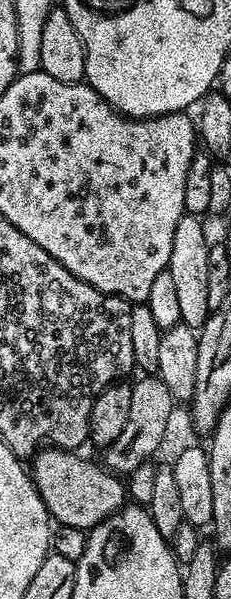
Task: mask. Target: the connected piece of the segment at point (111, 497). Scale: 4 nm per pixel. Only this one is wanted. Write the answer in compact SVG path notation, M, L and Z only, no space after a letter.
M41 448L31 459L30 473L49 515L72 530L87 532L120 511L126 502L126 486L99 461L87 462L86 459L79 458L80 456L71 450Z

